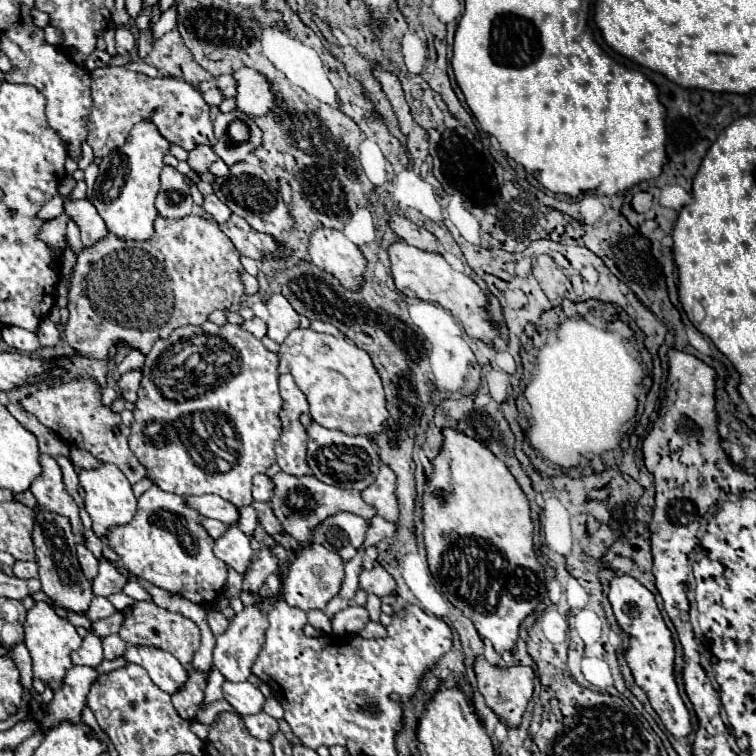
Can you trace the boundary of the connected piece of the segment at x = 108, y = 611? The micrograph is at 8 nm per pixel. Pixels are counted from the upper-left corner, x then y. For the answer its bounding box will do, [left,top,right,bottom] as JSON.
[86,596,116,622]

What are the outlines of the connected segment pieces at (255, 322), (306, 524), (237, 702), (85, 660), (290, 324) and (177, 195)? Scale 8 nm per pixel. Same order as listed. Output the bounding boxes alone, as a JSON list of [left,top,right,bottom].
[[242,318,266,340],[272,472,376,542],[222,682,264,716],[72,632,102,666],[266,294,300,344],[156,166,194,218]]

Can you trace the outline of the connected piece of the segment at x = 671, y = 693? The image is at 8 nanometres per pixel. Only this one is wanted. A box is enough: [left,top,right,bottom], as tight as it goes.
[608,574,692,738]

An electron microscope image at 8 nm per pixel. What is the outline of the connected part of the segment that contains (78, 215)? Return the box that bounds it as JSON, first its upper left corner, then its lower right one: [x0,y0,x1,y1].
[64,198,108,246]

